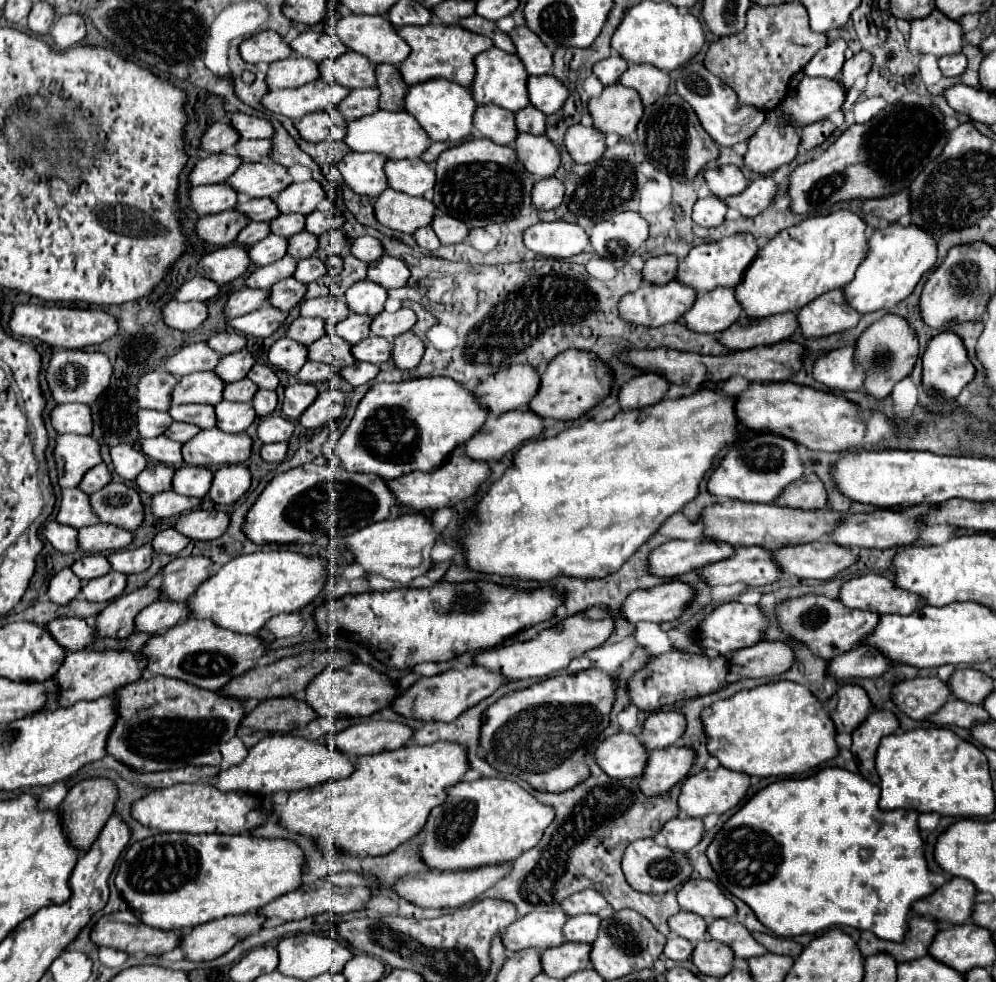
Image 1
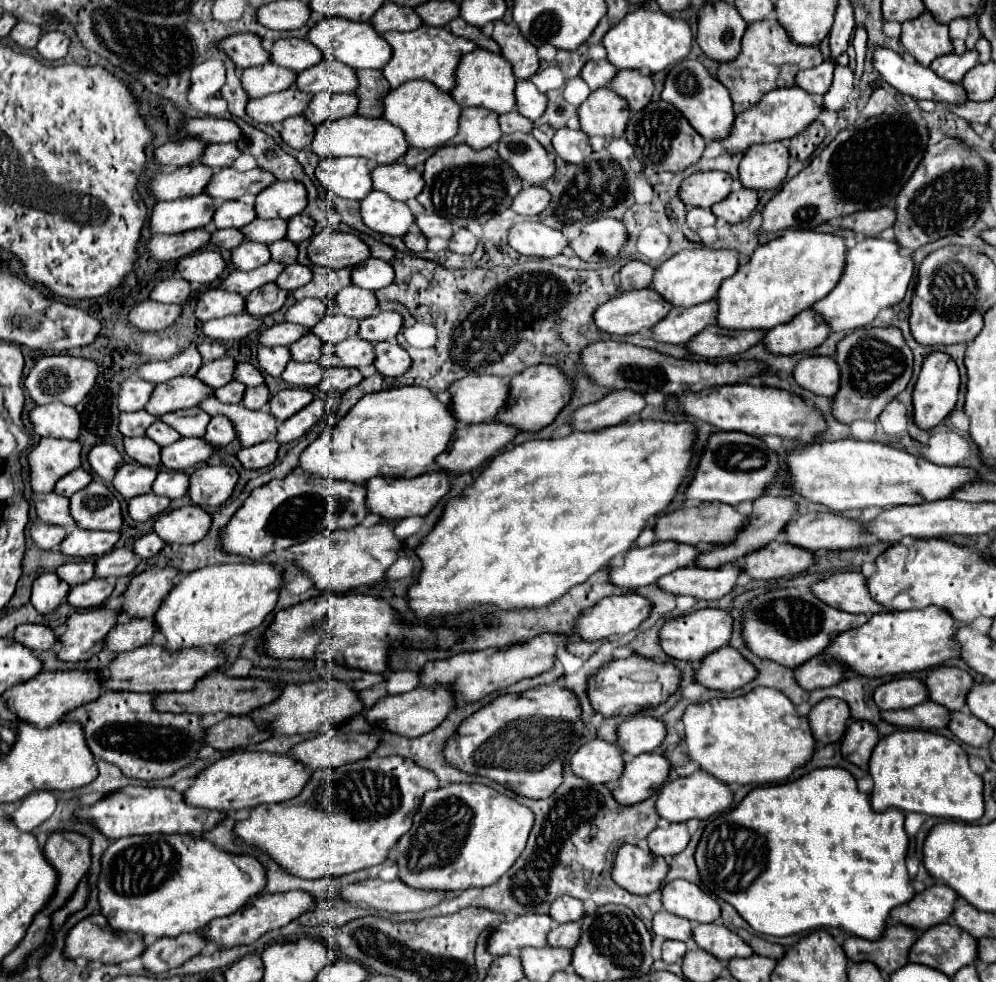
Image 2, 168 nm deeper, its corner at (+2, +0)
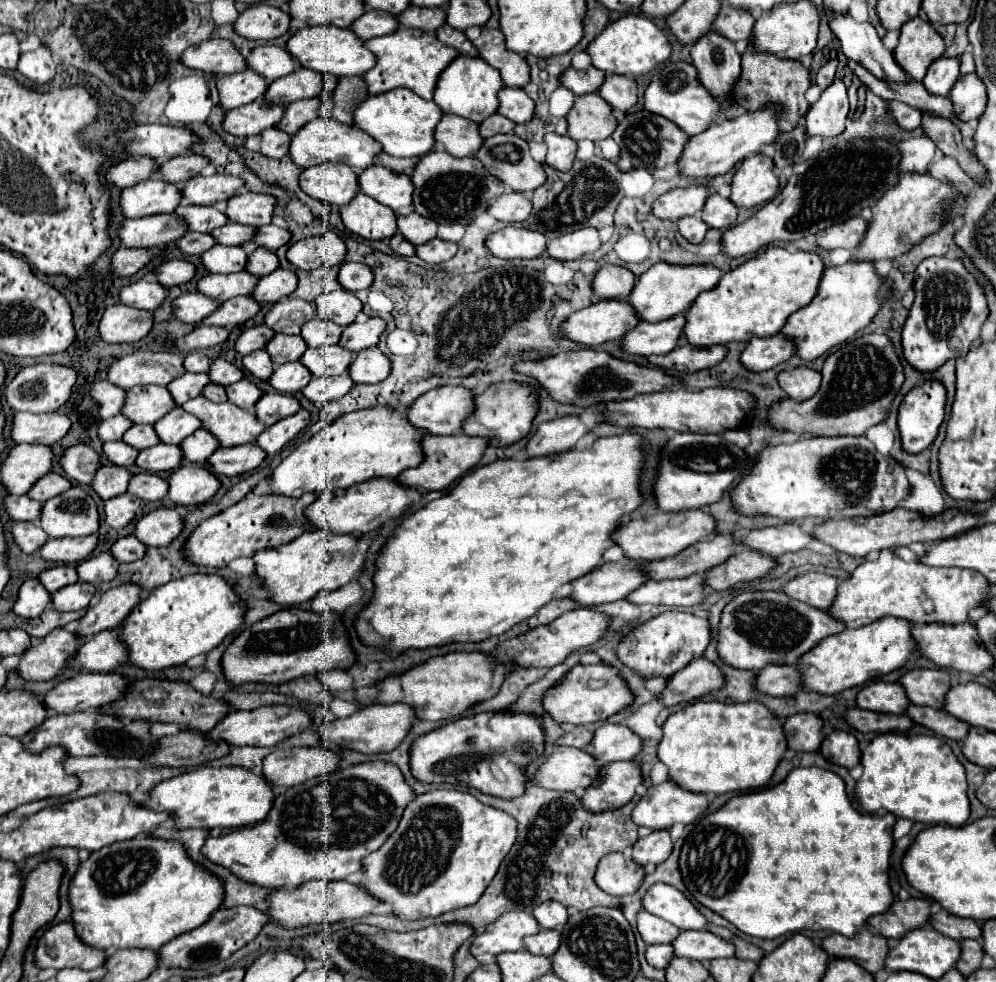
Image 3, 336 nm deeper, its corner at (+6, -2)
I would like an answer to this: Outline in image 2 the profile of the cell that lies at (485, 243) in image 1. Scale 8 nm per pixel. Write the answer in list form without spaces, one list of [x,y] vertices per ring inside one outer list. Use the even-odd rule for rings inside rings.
[[[458,230],[456,234],[452,234],[450,242],[448,242],[448,250],[456,252],[456,254],[472,254],[476,248],[476,236],[470,234],[468,230]]]

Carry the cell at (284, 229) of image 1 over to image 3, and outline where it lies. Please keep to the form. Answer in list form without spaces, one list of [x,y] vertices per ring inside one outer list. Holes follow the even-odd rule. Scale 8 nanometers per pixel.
[[[230,222],[222,228],[212,230],[212,236],[218,240],[218,244],[226,244],[226,246],[244,246],[248,240],[252,240],[252,232],[256,232],[256,228],[252,226],[240,226],[236,222]]]

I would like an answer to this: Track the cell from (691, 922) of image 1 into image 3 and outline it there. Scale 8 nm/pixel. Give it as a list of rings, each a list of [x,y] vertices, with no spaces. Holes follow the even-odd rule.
[[[644,910],[638,914],[638,932],[642,934],[646,944],[672,942],[680,934],[680,930],[674,924],[668,924],[666,920],[660,920],[658,916],[652,916]]]

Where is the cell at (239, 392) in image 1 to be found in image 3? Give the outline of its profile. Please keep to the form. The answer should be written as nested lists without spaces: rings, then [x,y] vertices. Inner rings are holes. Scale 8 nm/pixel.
[[[208,384],[202,394],[204,394],[208,400],[212,400],[212,402],[226,402],[226,400],[228,400],[228,398],[226,398],[226,388],[220,386],[220,384]]]

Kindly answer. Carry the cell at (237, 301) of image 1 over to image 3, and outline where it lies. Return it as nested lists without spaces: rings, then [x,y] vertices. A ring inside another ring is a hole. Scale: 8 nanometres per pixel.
[[[192,292],[192,294],[182,294],[178,300],[174,300],[174,314],[178,320],[196,326],[204,316],[210,316],[216,312],[216,308],[222,302],[212,300],[210,296],[204,296],[202,292]]]

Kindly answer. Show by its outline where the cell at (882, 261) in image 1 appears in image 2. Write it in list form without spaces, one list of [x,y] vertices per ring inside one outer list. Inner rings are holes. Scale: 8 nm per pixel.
[[[864,238],[854,248],[848,250],[840,282],[826,298],[816,302],[812,310],[824,318],[830,332],[864,328],[872,324],[872,320],[882,308],[902,302],[912,272],[914,272],[914,262],[910,256],[900,254],[896,240]]]

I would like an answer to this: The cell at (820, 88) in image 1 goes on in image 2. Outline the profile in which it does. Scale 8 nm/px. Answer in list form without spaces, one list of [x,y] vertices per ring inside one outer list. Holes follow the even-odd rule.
[[[800,86],[778,88],[778,90],[772,90],[772,92],[764,94],[762,100],[756,106],[740,112],[736,116],[736,120],[734,120],[728,136],[722,138],[720,144],[722,144],[722,148],[724,148],[726,154],[738,154],[738,152],[746,152],[754,144],[788,140],[788,138],[800,134],[806,126],[810,126],[818,118],[818,114],[820,114],[820,106]]]

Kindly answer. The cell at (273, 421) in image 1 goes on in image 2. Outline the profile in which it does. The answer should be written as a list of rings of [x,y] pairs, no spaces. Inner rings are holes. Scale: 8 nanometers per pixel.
[[[216,396],[204,398],[198,408],[210,416],[226,416],[242,446],[254,446],[276,436],[276,418],[266,410],[248,410],[242,404],[222,404]]]

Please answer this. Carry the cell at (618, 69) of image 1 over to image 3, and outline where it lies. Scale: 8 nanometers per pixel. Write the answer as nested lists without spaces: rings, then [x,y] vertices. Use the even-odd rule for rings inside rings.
[[[588,66],[586,70],[574,70],[568,68],[562,76],[560,82],[564,88],[572,90],[576,96],[580,94],[590,94],[590,92],[598,92],[600,84],[604,82],[604,72],[600,72],[596,66]]]

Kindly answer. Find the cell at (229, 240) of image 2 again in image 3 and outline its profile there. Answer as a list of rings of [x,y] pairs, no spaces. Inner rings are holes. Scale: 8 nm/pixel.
[[[200,232],[184,234],[184,238],[178,244],[178,248],[188,256],[190,254],[204,254],[212,246],[216,246],[216,240],[212,240],[210,234],[200,234]]]

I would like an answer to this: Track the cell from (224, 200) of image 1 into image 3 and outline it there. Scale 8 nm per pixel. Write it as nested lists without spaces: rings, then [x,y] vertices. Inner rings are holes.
[[[172,214],[160,216],[142,216],[140,220],[124,220],[120,226],[122,246],[126,248],[152,248],[166,246],[170,242],[180,240],[188,228],[184,228],[184,220]]]

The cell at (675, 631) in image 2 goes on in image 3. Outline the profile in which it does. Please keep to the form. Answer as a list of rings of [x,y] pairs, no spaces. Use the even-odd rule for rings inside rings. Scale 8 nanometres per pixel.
[[[670,610],[636,626],[618,646],[618,658],[642,676],[672,676],[690,660],[700,658],[710,644],[710,622],[690,612]]]

